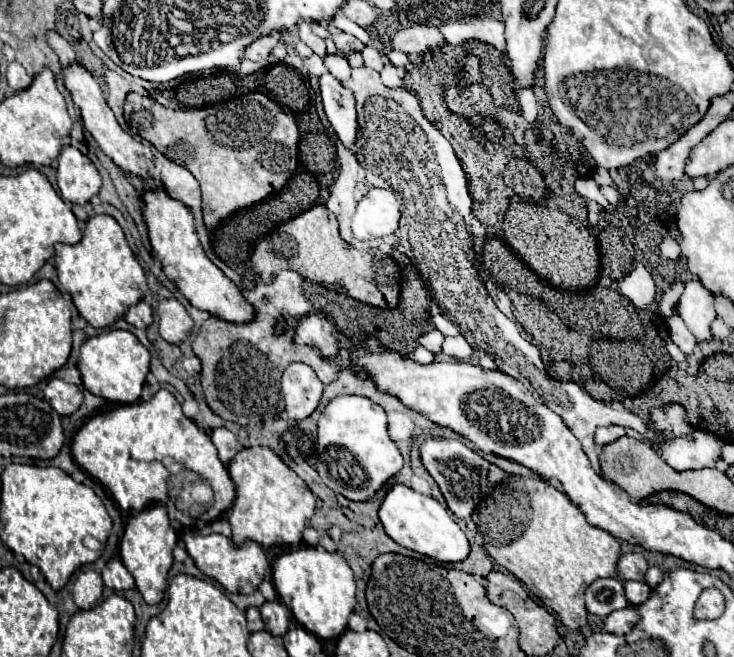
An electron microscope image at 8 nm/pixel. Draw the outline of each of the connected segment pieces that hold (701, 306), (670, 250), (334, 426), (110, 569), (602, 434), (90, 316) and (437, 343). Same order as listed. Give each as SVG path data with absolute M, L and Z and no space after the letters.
M687 281L685 291L677 303L679 317L697 341L711 341L711 323L715 321L713 295L701 285L701 281Z
M665 237L659 245L659 253L661 253L661 257L675 261L675 259L679 259L681 249L679 249L679 243L673 237Z
M359 395L335 397L325 407L318 421L317 446L317 471L323 483L351 501L371 501L375 493L403 467L403 457L387 435L383 407Z
M113 557L101 571L103 583L115 591L127 591L135 587L135 579L131 577L131 573L125 569L125 565L121 563L119 557Z
M609 425L609 427L599 427L599 431L595 431L595 443L597 447L607 445L615 439L619 439L621 435L629 435L629 437L639 437L639 441L645 441L645 437L629 427L617 427L617 425Z
M93 215L77 245L57 243L54 261L61 285L71 293L77 311L95 329L109 327L115 319L123 317L127 307L135 305L147 291L143 267L127 245L123 229L111 215Z
M433 329L433 331L429 331L427 335L423 335L423 337L419 337L419 343L425 347L425 349L431 349L433 353L441 353L441 345L443 345L443 333L441 331L437 331L437 329Z

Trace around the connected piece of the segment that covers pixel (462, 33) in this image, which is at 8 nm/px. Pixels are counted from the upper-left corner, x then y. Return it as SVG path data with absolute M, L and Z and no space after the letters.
M477 17L465 23L455 23L441 27L441 33L447 43L453 45L463 45L467 41L479 41L479 43L489 43L499 51L505 51L505 37L503 37L503 23L493 19L493 17Z

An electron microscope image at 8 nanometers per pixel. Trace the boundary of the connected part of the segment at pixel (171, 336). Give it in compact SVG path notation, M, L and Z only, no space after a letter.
M177 299L161 301L157 307L157 315L159 315L159 335L167 343L179 345L191 335L193 321Z

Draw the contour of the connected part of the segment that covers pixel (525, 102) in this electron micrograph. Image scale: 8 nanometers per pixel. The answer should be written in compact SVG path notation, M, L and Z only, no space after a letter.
M519 91L517 93L517 99L521 103L521 111L523 111L523 117L535 125L537 123L537 113L539 113L539 105L537 105L537 99L535 99L535 93L533 91Z

